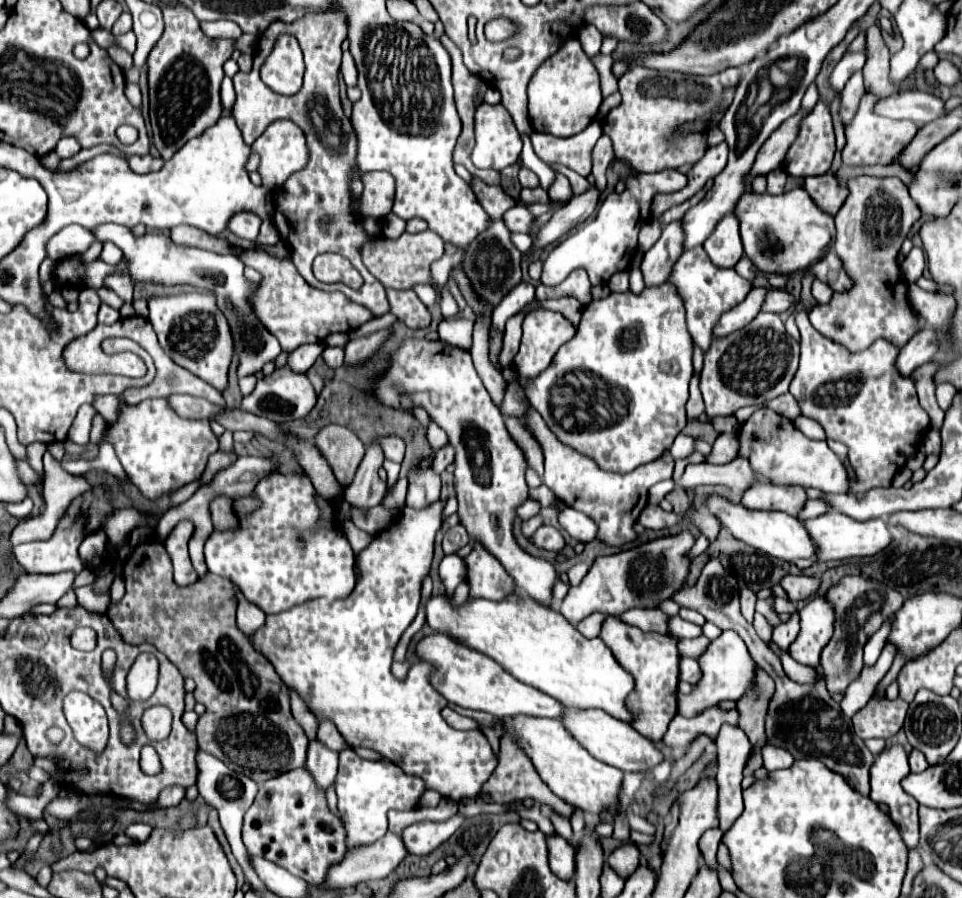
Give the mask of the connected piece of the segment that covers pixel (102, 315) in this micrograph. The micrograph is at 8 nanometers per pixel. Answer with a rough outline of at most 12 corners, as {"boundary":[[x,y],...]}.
{"boundary":[[101,304],[99,322],[115,324],[119,320],[119,310],[109,304]]}

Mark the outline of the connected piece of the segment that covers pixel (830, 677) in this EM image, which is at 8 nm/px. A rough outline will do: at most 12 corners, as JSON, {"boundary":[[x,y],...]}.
{"boundary":[[843,576],[829,588],[835,634],[821,652],[831,694],[863,668],[865,642],[903,596]]}

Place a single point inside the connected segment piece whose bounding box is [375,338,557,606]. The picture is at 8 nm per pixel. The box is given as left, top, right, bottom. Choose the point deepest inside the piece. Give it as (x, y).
(490, 468)

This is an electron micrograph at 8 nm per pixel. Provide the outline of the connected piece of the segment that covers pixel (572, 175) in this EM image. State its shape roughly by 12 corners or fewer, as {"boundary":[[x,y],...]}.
{"boundary":[[551,166],[553,170],[565,174],[571,180],[573,192],[579,192],[583,186],[591,186],[583,176],[565,168]]}

